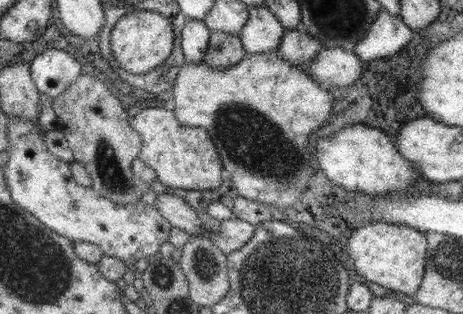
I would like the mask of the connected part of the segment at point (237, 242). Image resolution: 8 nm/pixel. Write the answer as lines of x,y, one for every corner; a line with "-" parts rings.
240,218
220,221
216,232
210,232
209,239
228,256
230,252
242,248
254,235
256,227

